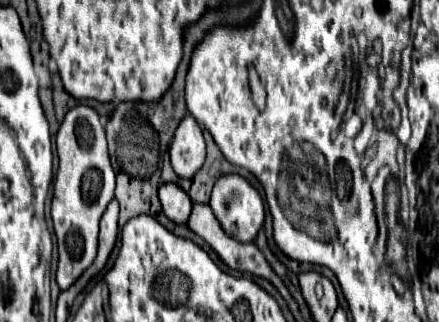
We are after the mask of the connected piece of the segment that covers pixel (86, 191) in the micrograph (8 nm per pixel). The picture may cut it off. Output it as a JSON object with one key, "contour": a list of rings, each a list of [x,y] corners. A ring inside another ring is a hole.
{"contour":[[[77,105],[65,115],[57,131],[55,143],[57,143],[59,169],[53,181],[51,219],[57,237],[57,253],[59,253],[55,281],[63,291],[71,283],[75,283],[81,277],[83,269],[87,269],[87,265],[91,265],[91,261],[95,259],[99,217],[113,199],[115,171],[109,161],[105,129],[95,109],[87,105]]]}

